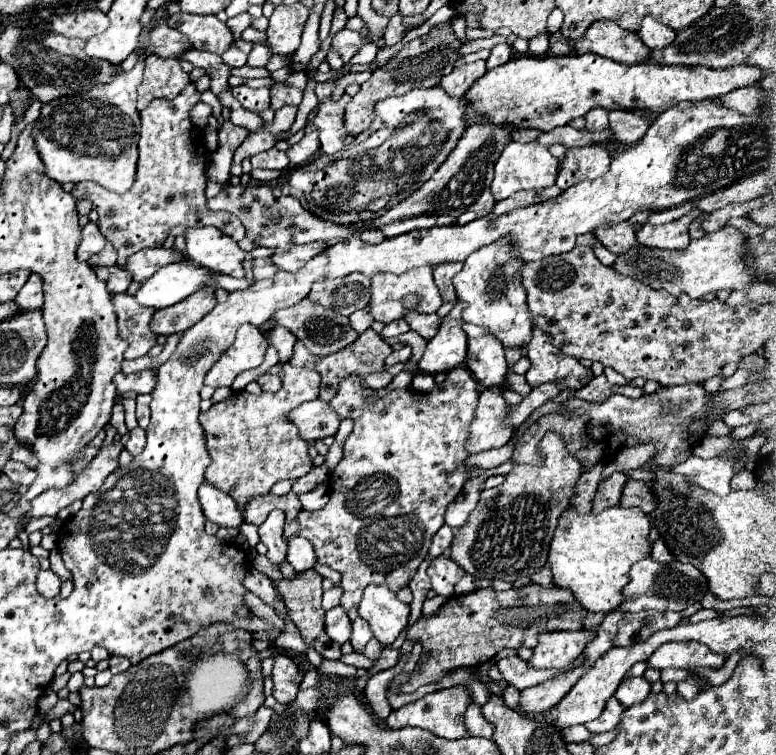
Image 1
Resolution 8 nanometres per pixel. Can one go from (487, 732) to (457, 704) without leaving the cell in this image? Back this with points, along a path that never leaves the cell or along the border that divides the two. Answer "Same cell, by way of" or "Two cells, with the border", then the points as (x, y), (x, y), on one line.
Two cells, with the border (471, 700), (470, 706), (467, 708), (464, 717), (465, 728), (467, 729), (469, 736), (471, 737)

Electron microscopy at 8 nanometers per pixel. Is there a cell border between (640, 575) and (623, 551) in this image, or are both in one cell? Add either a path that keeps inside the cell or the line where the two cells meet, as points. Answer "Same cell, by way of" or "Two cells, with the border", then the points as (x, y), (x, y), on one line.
Two cells, with the border (619, 609), (622, 601), (625, 601), (624, 589), (630, 582), (629, 572), (633, 564), (645, 558), (651, 558)

